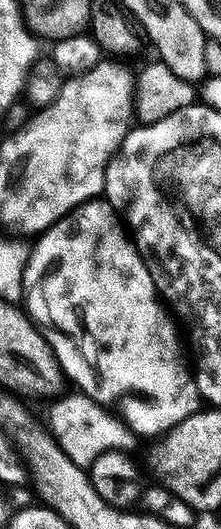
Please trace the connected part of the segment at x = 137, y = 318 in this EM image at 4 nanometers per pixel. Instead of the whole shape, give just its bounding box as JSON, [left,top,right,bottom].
[22,198,202,438]

